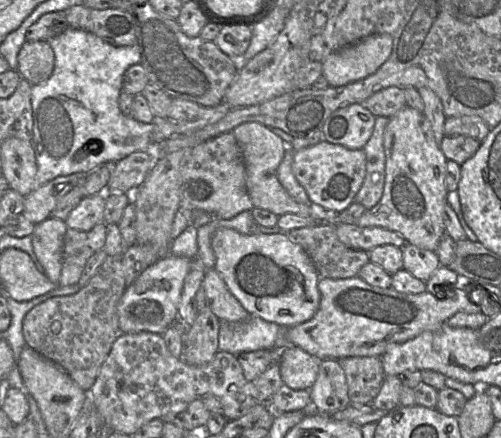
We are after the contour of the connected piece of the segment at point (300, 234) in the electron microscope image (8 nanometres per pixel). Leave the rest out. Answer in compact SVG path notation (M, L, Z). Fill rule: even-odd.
M333 224L295 229L289 232L288 238L304 249L320 278L352 278L370 262L369 252L349 248L339 240Z

